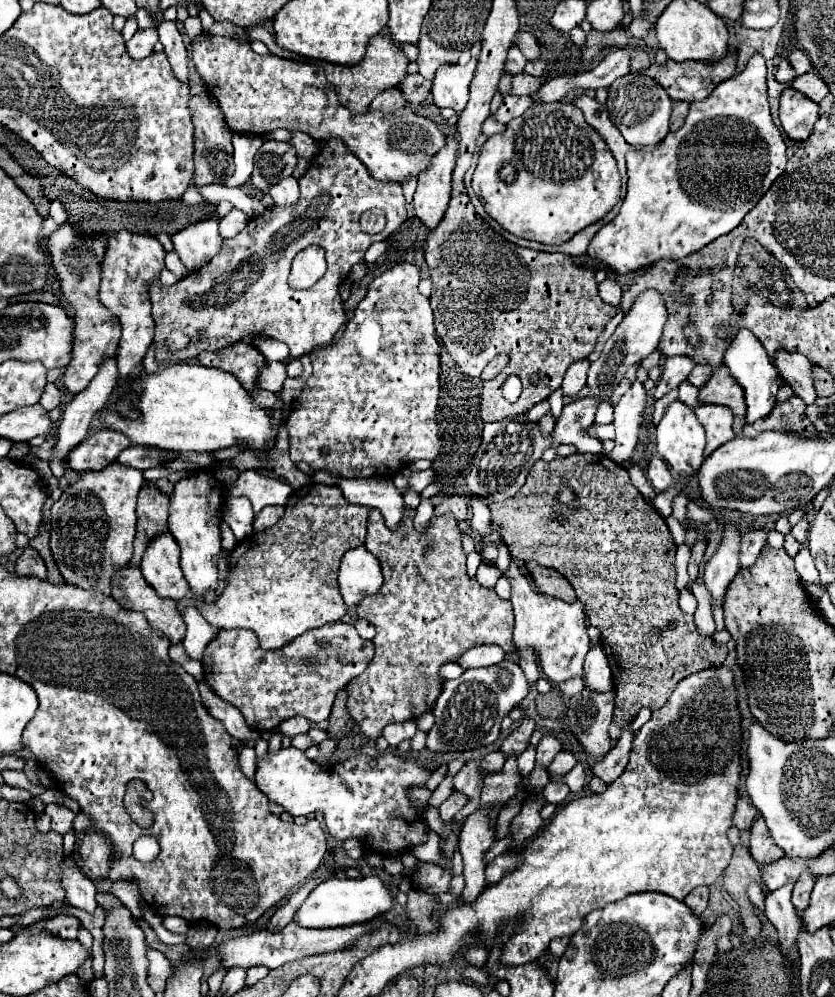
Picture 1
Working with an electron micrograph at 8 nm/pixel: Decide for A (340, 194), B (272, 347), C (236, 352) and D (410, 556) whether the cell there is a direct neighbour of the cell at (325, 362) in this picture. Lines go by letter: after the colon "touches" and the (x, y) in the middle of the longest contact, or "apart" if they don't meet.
A: touches (330, 342)
B: apart
C: apart
D: apart

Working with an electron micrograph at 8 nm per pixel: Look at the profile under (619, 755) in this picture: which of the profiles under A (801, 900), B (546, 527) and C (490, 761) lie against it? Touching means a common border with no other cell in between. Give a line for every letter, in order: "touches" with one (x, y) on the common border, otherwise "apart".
A: apart
B: touches (622, 730)
C: apart

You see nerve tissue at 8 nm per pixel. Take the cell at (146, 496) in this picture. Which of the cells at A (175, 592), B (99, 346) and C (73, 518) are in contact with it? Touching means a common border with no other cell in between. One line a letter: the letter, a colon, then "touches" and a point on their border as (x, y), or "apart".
A: touches (148, 544)
B: apart
C: touches (135, 524)

